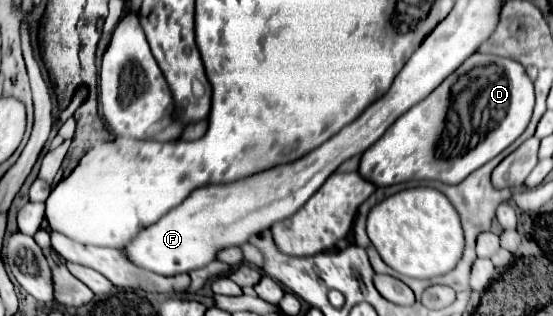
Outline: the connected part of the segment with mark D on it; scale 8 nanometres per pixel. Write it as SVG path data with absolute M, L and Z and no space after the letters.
M473 53L457 71L453 71L437 89L433 89L431 95L427 95L421 103L413 105L407 113L403 113L385 131L385 135L361 155L359 175L375 183L377 187L405 181L443 181L449 185L457 185L469 173L497 157L527 129L533 105L533 81L529 79L521 63L497 55Z

